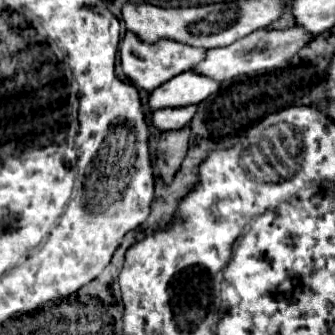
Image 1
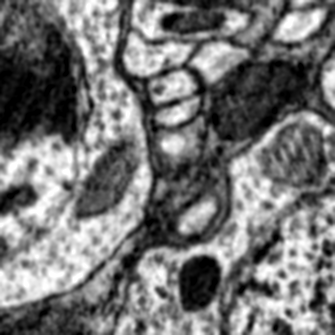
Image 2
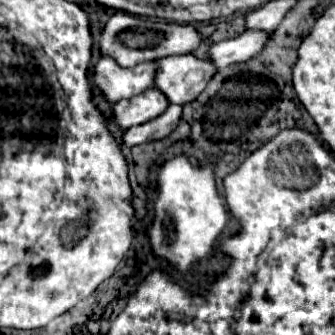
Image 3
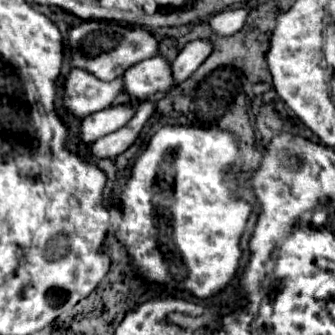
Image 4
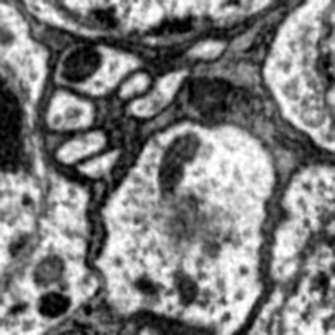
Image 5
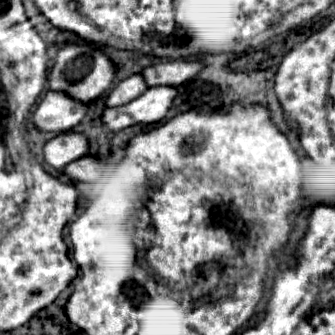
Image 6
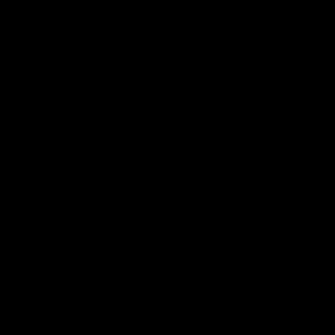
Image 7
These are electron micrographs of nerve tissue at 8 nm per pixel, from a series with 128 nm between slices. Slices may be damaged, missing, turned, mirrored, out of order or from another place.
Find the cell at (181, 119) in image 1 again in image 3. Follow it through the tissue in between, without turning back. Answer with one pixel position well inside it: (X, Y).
(160, 128)

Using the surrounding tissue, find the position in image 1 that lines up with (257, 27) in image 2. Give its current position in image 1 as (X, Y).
(242, 35)

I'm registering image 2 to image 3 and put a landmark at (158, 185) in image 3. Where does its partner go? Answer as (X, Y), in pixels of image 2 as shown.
(166, 173)

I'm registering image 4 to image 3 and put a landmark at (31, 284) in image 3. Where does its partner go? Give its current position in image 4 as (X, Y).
(32, 290)

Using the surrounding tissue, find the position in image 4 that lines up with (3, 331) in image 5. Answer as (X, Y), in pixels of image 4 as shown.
(0, 320)

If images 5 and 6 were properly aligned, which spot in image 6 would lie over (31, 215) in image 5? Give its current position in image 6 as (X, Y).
(26, 203)

